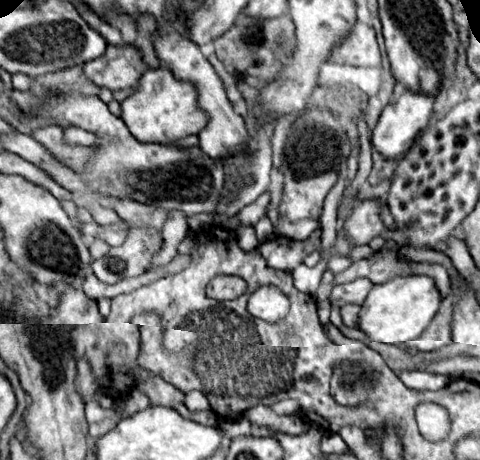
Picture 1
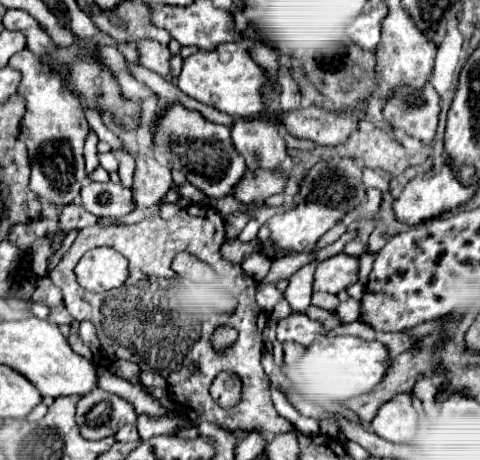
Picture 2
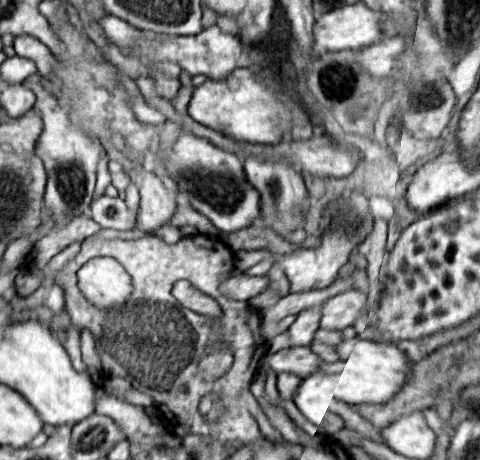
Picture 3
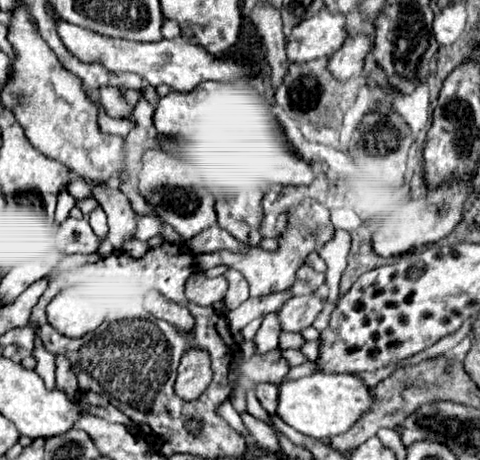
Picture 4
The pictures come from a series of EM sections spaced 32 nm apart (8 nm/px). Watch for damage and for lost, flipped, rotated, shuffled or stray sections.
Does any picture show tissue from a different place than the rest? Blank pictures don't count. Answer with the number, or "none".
none

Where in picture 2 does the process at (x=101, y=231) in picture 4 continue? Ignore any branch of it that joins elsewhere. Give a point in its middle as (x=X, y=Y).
(x=127, y=166)

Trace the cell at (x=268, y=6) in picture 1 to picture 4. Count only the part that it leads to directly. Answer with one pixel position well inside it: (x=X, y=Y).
(x=347, y=63)

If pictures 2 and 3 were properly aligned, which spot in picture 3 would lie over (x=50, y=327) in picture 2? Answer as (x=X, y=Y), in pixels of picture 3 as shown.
(x=50, y=334)

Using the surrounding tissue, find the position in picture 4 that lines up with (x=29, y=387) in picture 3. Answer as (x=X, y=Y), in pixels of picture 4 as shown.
(x=2, y=403)

